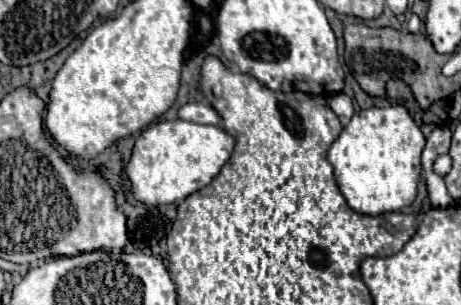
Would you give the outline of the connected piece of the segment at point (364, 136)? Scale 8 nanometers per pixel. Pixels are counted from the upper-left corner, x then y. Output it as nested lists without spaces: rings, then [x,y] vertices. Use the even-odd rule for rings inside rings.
[[[402,104],[386,108],[366,108],[356,112],[348,126],[328,148],[328,160],[348,206],[360,214],[380,216],[410,206],[418,194],[418,176],[422,170],[420,156],[426,138],[414,124]]]

